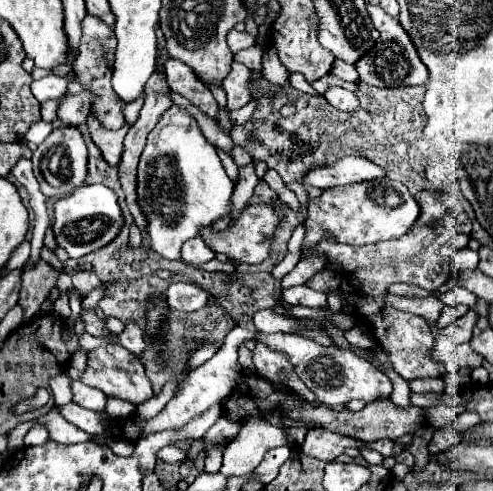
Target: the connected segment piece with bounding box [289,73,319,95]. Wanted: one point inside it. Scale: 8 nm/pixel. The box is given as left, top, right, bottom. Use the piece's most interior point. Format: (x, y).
(297, 80)

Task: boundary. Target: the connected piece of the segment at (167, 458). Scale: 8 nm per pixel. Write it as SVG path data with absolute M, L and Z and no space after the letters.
M162 447L158 451L158 461L162 461L162 463L178 463L178 461L182 461L182 451L176 449L176 447Z

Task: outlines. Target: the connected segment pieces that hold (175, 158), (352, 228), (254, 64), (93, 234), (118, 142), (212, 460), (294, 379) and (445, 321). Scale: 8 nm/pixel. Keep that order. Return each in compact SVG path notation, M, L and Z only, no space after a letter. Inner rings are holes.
M172 105L150 131L138 163L138 205L142 205L148 221L148 247L164 259L180 259L180 247L188 237L198 237L202 229L232 213L232 195L234 183L224 173L216 147L202 135L196 119L186 109ZM162 155L172 159L176 179L152 175L156 159Z
M390 177L378 181L360 181L358 185L344 185L342 189L324 189L318 197L308 201L306 213L306 245L314 245L324 235L332 235L338 243L362 247L370 243L390 241L406 235L418 219L420 207L410 191Z
M254 45L250 49L242 49L240 53L236 53L234 59L240 61L240 63L244 63L250 71L262 73L262 53L264 53L264 49L258 47L258 45Z
M82 185L72 195L62 197L54 203L54 237L72 259L88 255L108 245L122 227L122 213L116 195L106 185Z
M90 113L88 115L88 129L94 143L100 147L104 159L110 165L118 165L122 159L122 141L130 129L130 123L124 123L122 129L102 129L102 123Z
M214 449L206 455L206 465L204 465L204 471L206 473L218 473L220 471L220 465L222 465L222 449Z
M258 341L254 347L254 367L258 375L271 381L280 381L308 402L316 401L314 393L299 379L286 353L274 353L266 347L264 341Z
M457 305L455 307L445 306L437 321L438 329L443 329L449 324L453 323L456 319L465 315L470 308L466 305Z

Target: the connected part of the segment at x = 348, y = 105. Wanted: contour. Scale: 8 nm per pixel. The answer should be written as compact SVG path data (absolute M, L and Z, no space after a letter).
M336 85L328 87L328 91L324 93L324 97L328 99L330 105L334 105L334 107L340 109L340 111L354 111L354 109L358 107L356 95L354 95L352 91L342 89L342 87L336 87Z

